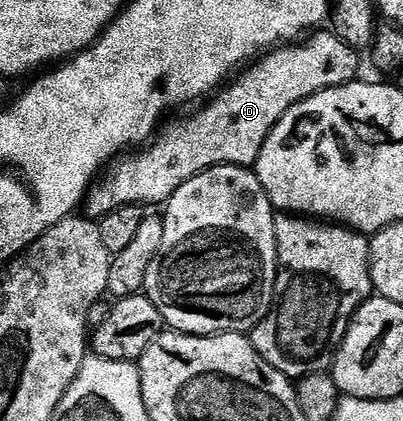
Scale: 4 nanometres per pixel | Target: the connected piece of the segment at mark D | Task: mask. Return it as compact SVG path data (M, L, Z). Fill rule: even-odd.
M316 32L295 44L284 44L275 50L269 50L243 72L237 73L207 105L200 108L205 110L198 111L193 118L188 118L185 122L169 121L143 148L117 157L88 187L82 203L83 213L93 220L99 220L117 210L119 206L159 207L167 203L168 199L174 196L174 192L178 192L178 188L186 184L186 180L211 166L255 167L262 152L262 144L266 144L278 120L286 116L286 112L295 102L306 100L323 90L357 81L361 51L350 48L350 44L336 37L335 33L320 33L324 32Z

